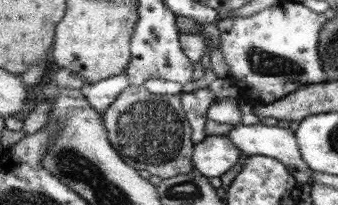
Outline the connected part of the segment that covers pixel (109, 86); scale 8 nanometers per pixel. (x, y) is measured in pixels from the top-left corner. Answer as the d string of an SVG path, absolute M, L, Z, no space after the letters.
M124 73L94 84L86 83L80 89L80 92L84 95L90 107L96 109L100 116L103 116L115 98L127 89L129 89L129 80L126 73Z

